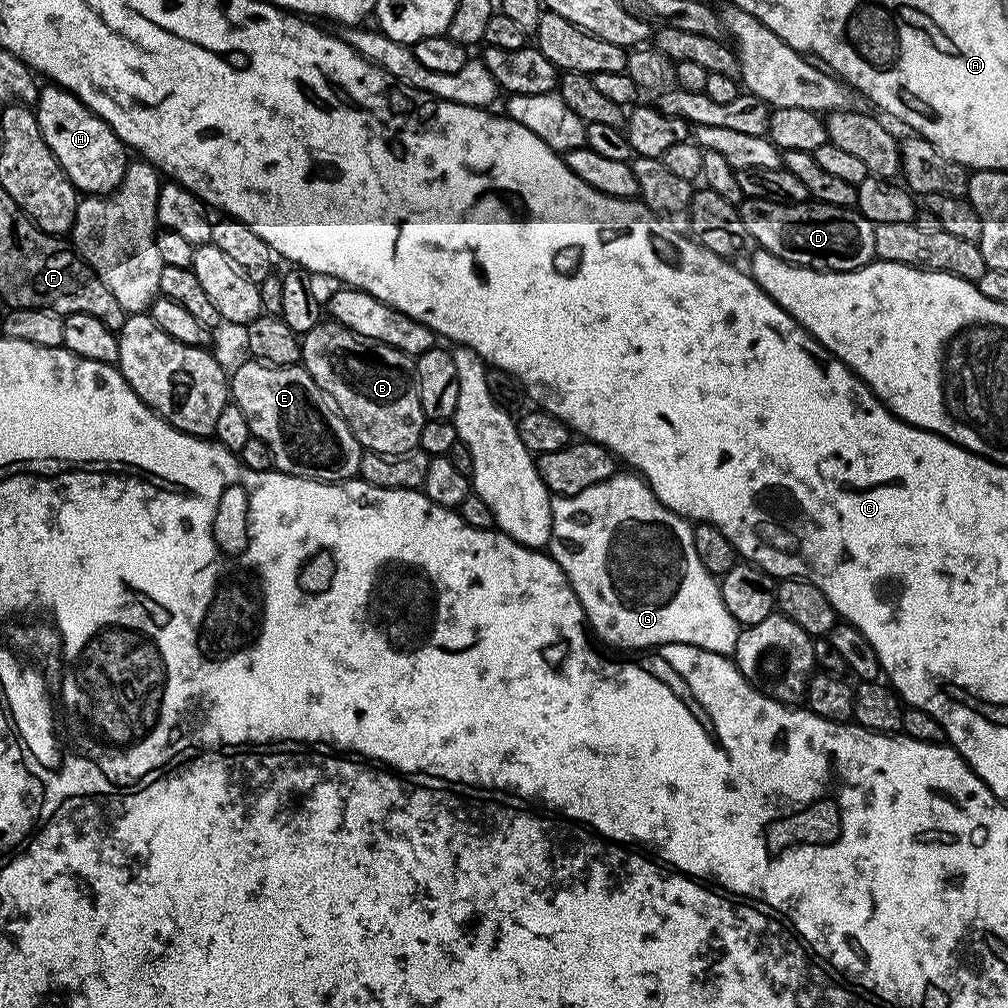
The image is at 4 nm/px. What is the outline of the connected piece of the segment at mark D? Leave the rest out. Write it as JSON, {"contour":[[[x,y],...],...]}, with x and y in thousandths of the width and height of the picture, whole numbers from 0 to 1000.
{"contour":[[[763,198],[734,199],[734,215],[749,236],[751,243],[757,249],[768,252],[785,262],[791,262],[797,266],[810,266],[813,270],[846,270],[869,258],[867,248],[867,228],[869,223],[864,222],[848,205],[835,205],[811,200],[801,202],[773,202]]]}

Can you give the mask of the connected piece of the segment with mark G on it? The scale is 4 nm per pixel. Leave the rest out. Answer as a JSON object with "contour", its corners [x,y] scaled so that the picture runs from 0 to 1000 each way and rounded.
{"contour":[[[612,470],[601,478],[593,478],[593,482],[585,482],[585,486],[577,486],[577,490],[554,492],[548,497],[548,535],[546,551],[554,558],[556,564],[563,570],[573,597],[577,597],[579,610],[587,624],[600,639],[608,640],[616,645],[646,645],[654,639],[684,639],[701,647],[710,647],[714,651],[729,648],[730,638],[736,626],[735,620],[720,605],[720,597],[716,597],[716,589],[711,572],[705,571],[696,562],[696,554],[692,554],[692,546],[688,546],[688,521],[678,512],[669,510],[645,486],[645,482],[634,471]]]}

